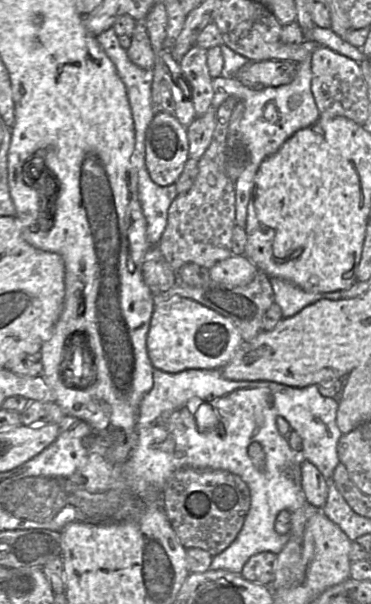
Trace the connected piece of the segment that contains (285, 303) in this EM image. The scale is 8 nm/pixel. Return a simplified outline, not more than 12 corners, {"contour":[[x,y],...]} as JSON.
{"contour":[[270,278],[284,318],[321,299],[342,299],[341,291],[307,292],[289,281]]}

